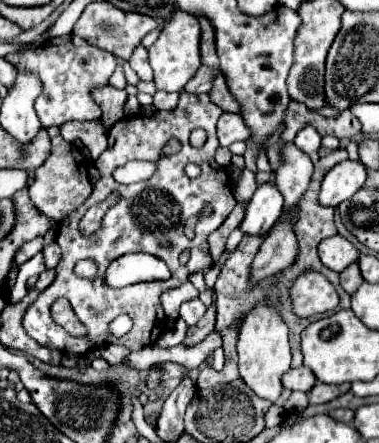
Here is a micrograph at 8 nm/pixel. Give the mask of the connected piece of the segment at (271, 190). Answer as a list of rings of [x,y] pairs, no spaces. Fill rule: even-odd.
[[[262,183],[258,185],[256,193],[250,199],[250,205],[246,209],[246,217],[242,221],[242,231],[248,235],[266,233],[272,229],[272,225],[278,221],[284,207],[284,197],[278,191],[276,183]]]

